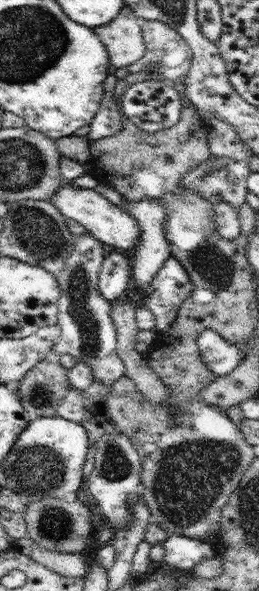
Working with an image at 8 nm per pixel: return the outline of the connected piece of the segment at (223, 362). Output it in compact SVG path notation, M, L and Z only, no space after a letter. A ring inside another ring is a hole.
M209 328L198 336L198 349L209 371L217 376L229 374L243 361L243 349L229 344L218 332Z

